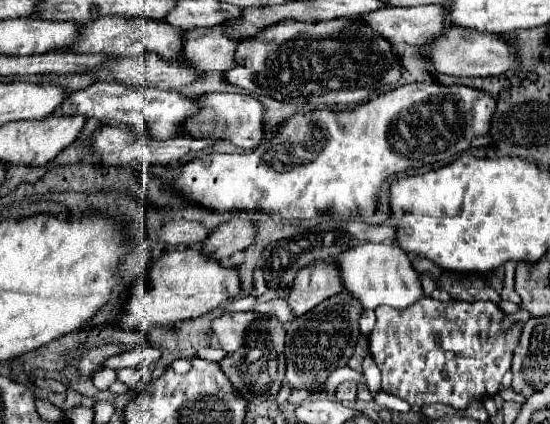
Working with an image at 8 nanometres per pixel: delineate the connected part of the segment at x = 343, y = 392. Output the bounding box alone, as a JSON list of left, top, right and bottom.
[334,381,356,401]

